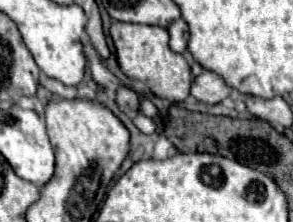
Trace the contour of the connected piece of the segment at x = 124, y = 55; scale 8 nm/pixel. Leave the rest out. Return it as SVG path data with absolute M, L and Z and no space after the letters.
M112 22L110 36L116 46L116 56L122 72L146 84L146 88L170 102L184 102L190 94L192 72L188 62L182 54L172 52L168 46L168 30L160 26L146 26L146 24L128 24L128 22Z

